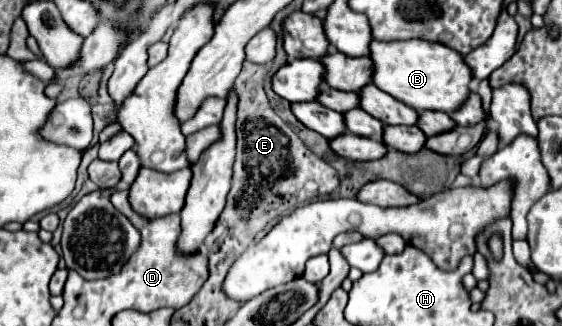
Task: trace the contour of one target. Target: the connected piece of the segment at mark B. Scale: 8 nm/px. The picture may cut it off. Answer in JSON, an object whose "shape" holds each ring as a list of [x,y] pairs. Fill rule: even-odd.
{"shape":[[[372,40],[370,44],[372,54],[370,58],[376,64],[374,84],[388,92],[390,96],[398,98],[400,102],[412,106],[418,112],[438,110],[446,114],[454,114],[470,96],[470,82],[472,70],[464,62],[464,58],[450,50],[440,42],[428,40],[404,40],[404,42],[378,42]]]}

